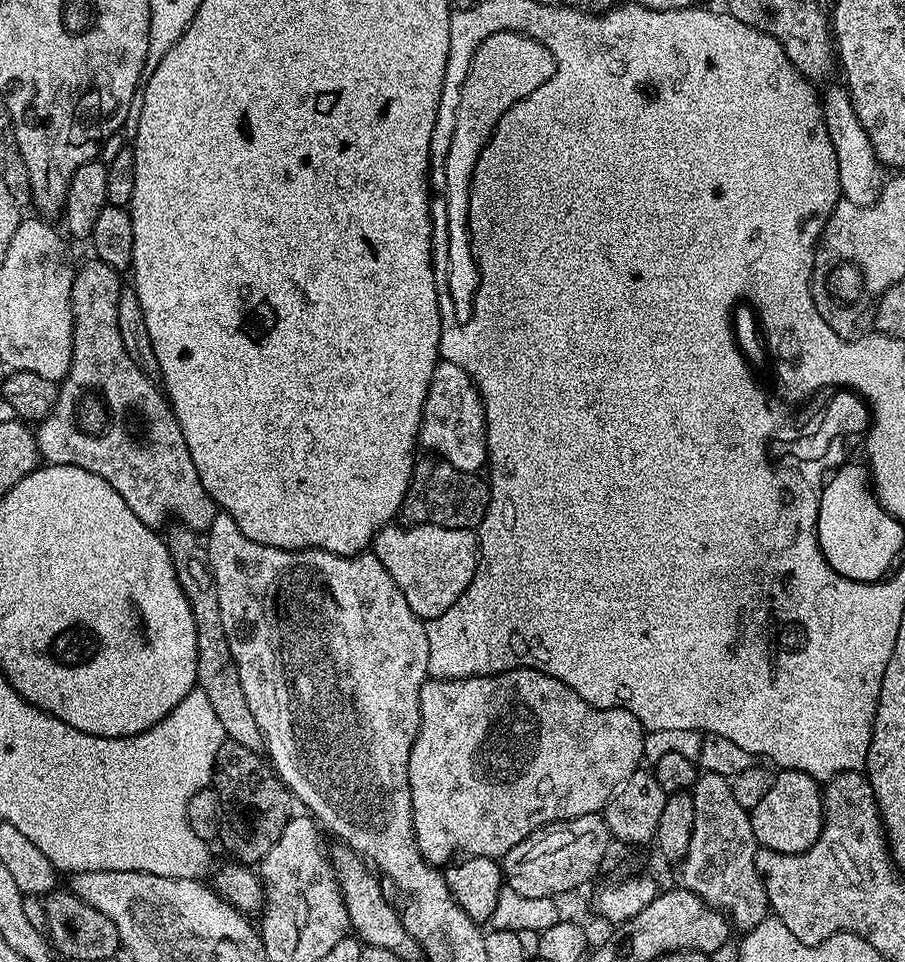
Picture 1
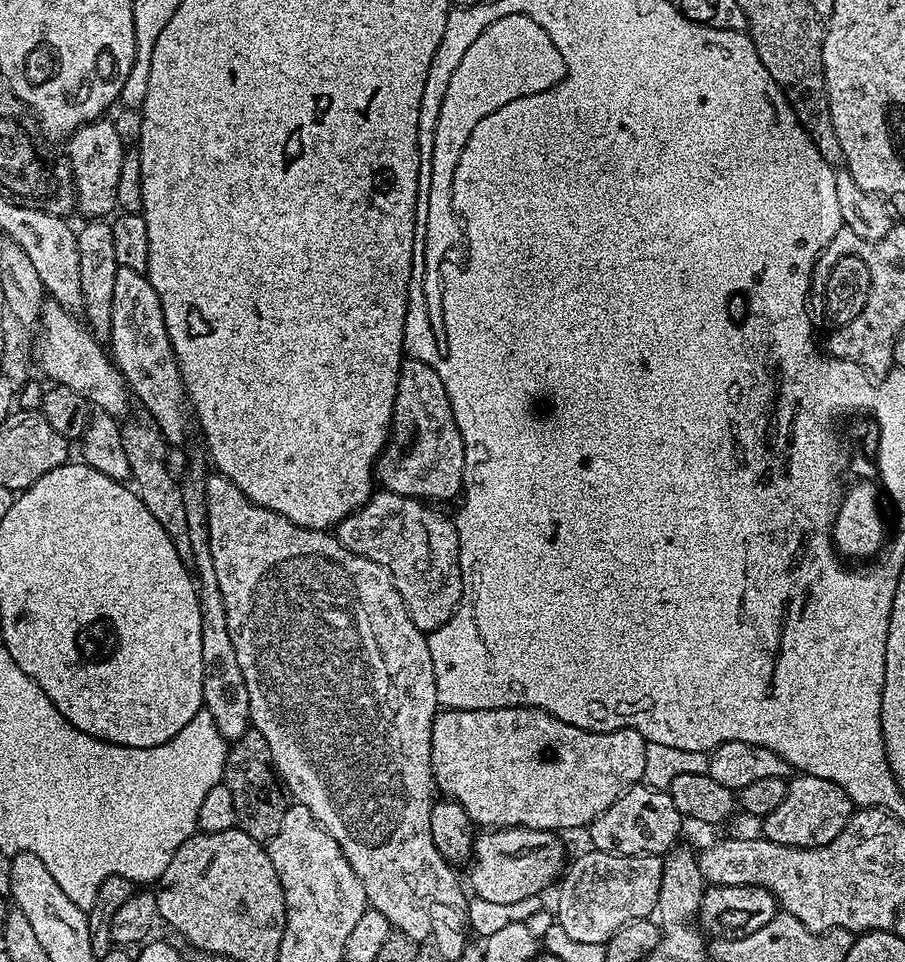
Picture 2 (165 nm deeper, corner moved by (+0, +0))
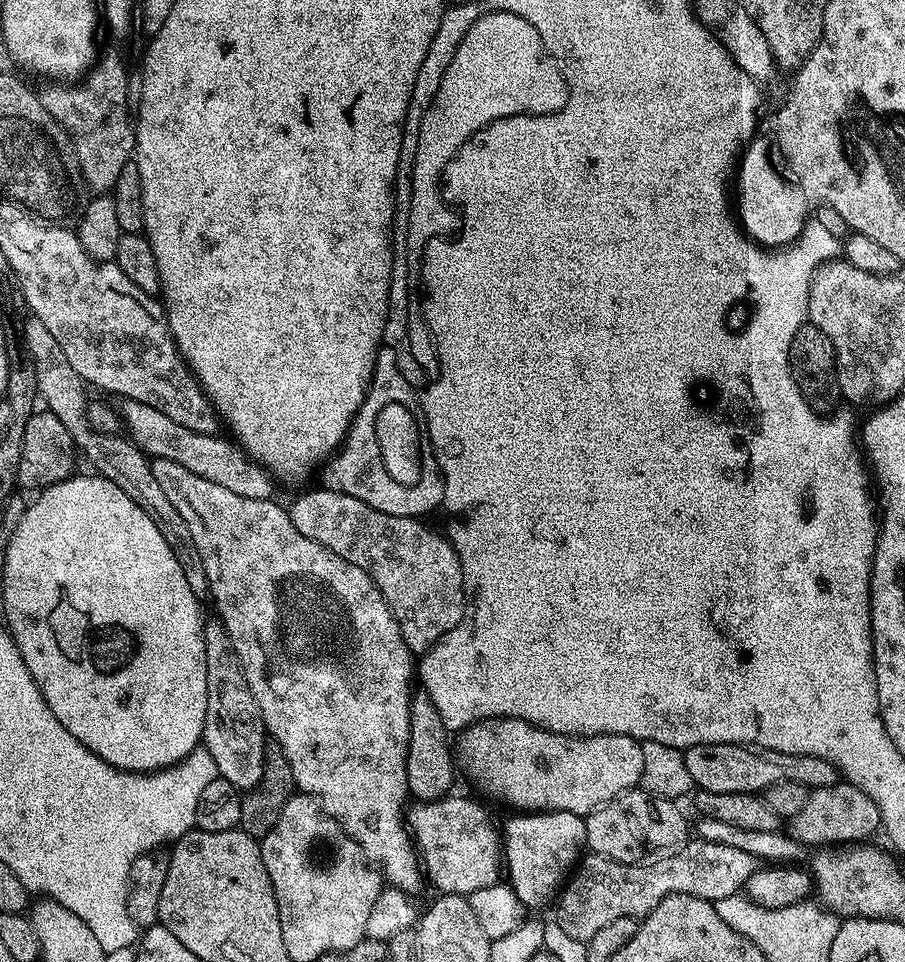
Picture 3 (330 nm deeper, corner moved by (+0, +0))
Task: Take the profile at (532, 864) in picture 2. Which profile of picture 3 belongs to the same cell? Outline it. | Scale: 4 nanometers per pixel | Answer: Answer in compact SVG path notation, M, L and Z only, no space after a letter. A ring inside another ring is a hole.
M452 794L438 801L417 803L417 808L407 813L406 820L414 837L423 871L427 879L428 876L432 879L433 886L437 888L435 891L449 896L468 897L472 892L482 890L501 879L502 836L498 828L492 825L492 820L482 805L456 795Z

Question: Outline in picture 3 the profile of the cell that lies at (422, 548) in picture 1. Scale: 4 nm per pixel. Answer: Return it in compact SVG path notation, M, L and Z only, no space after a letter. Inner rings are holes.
M331 486L302 493L293 504L287 505L287 510L298 534L306 534L306 538L326 546L326 550L346 558L346 562L354 562L354 566L370 574L382 598L390 606L402 630L402 638L413 654L427 652L447 632L460 627L466 611L466 589L462 578L460 553L447 535L439 536L434 529L424 525L423 519L415 516L395 516L382 510L374 510L366 506L366 502L358 502L358 498L350 498L350 494L338 492Z

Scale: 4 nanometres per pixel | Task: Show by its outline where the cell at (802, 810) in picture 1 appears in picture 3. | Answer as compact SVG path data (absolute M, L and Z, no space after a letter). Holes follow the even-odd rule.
M838 782L834 786L811 789L798 814L787 821L786 831L802 846L843 846L867 841L875 832L881 831L880 815L874 802L862 794L853 784Z

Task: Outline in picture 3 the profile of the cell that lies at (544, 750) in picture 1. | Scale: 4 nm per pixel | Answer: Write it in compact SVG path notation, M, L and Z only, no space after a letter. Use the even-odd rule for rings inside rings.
M484 718L475 724L469 724L463 729L460 741L454 744L454 760L458 765L459 771L464 772L472 779L472 784L484 796L489 796L492 800L497 800L500 804L505 804L508 808L516 808L520 814L539 814L542 812L569 812L587 818L591 812L604 804L609 804L617 796L624 795L625 792L633 791L639 785L640 775L642 774L642 750L641 741L630 738L629 736L596 736L593 734L567 734L559 736L557 732L547 732L545 728L534 724L528 724L522 718Z

